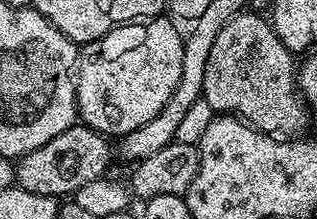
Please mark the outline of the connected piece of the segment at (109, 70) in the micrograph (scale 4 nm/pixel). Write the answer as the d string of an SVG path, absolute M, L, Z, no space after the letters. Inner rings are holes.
M154 17L133 29L138 31L128 26L116 27L80 48L77 114L84 126L106 137L120 137L139 129L139 125L147 125L165 108L179 85L185 48L182 32L177 32L178 24L165 18ZM129 31L133 32L129 35Z

